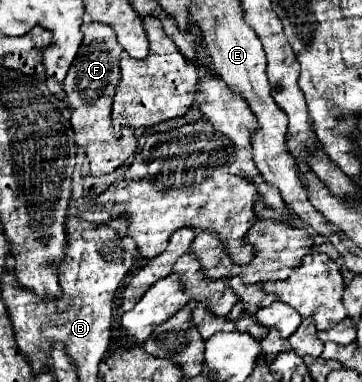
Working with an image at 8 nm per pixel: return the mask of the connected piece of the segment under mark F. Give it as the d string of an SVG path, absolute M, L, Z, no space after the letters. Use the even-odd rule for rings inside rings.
M88 22L82 24L82 34L84 34L84 42L80 46L80 52L76 56L76 60L72 62L72 68L68 70L68 76L64 78L64 90L70 92L84 92L86 98L98 98L102 94L114 96L114 88L116 82L120 80L120 56L122 56L122 48L116 42L116 34L110 26L106 24L98 24L98 22Z

